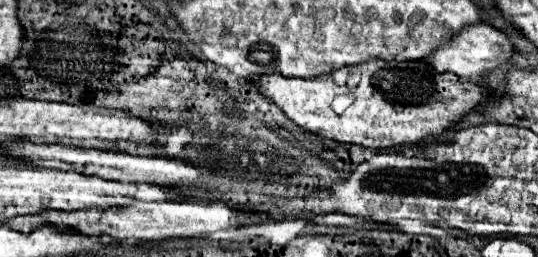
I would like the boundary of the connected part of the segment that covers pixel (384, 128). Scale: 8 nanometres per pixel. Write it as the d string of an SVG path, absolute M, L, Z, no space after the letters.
M376 60L354 66L354 70L360 70L362 78L360 84L356 84L356 100L344 114L336 114L332 110L332 100L340 92L348 90L344 72L320 74L316 78L286 78L282 74L270 74L256 78L252 84L260 96L272 100L296 126L328 140L380 150L396 144L416 144L430 134L442 134L484 100L480 86L460 82L452 72L438 74L434 68L418 60Z

